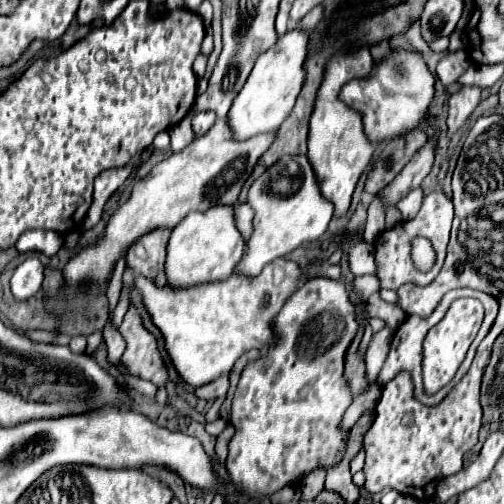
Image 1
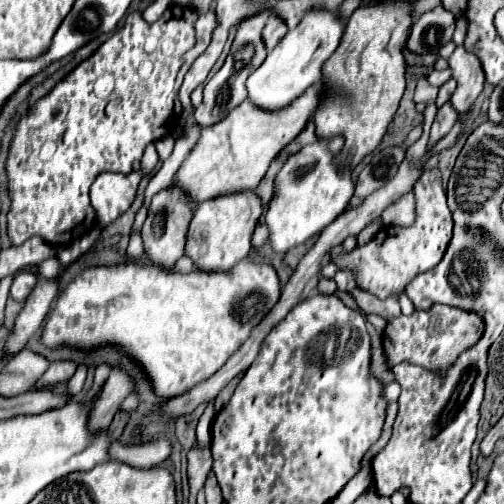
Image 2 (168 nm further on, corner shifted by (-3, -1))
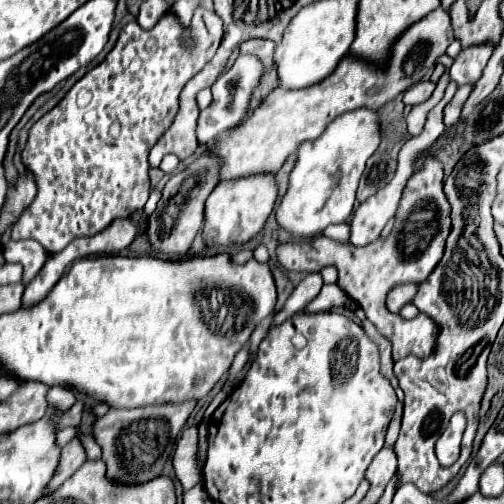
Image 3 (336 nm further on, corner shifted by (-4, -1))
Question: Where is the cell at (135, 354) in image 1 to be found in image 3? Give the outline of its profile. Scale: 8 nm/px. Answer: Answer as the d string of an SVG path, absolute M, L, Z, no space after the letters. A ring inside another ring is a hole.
M77 438L71 440L71 442L61 450L61 460L59 460L57 472L55 472L55 476L51 478L51 482L47 484L47 488L43 490L43 496L53 494L85 460L87 460L87 456L85 456L85 450L83 450L81 442L79 442Z

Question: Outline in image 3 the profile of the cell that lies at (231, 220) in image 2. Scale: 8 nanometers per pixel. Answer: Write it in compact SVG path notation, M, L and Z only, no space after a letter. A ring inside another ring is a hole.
M251 174L249 178L235 178L227 182L219 182L215 190L209 194L205 204L205 226L203 226L203 240L231 246L231 244L245 244L249 242L259 230L265 226L267 218L271 216L277 200L277 180L275 174Z

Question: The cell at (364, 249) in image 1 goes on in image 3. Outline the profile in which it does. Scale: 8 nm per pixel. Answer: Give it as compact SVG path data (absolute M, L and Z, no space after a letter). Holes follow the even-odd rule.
M335 224L335 226L327 226L323 230L323 236L327 238L333 238L333 240L339 240L343 244L349 242L349 224Z

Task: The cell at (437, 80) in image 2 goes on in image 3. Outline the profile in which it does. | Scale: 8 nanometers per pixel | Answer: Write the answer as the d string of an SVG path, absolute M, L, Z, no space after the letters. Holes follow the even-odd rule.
M429 80L419 82L419 84L411 86L411 88L405 92L403 102L405 102L405 106L417 106L417 104L421 104L421 102L429 100L429 96L433 94L433 90L435 90L433 82L429 82Z

